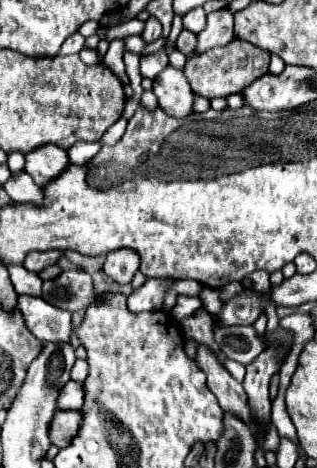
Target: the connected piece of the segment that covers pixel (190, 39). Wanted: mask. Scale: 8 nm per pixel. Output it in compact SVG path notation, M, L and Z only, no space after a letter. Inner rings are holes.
M182 30L178 40L176 40L176 48L184 54L184 56L192 56L194 48L196 48L196 34L192 34L190 30Z

